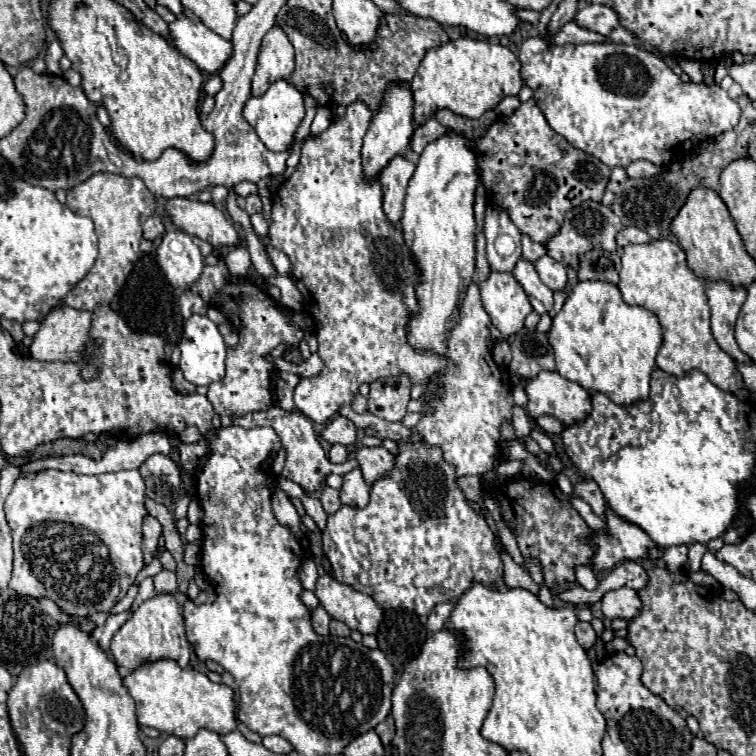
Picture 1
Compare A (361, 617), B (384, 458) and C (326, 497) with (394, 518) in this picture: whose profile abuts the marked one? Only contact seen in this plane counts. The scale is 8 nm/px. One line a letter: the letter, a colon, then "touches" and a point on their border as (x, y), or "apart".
A: touches (358, 590)
B: touches (388, 474)
C: touches (335, 511)

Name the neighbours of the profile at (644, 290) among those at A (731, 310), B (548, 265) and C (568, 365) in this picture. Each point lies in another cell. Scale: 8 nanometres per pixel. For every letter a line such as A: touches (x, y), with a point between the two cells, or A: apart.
A: touches (711, 329)
B: apart
C: touches (651, 312)

